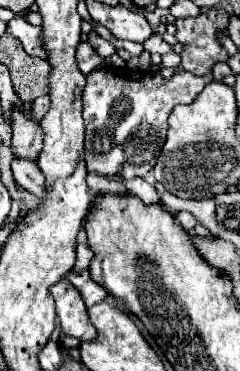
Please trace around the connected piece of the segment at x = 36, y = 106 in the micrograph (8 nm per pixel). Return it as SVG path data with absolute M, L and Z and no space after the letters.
M45 95L45 97L37 97L37 99L33 101L33 117L35 117L35 119L43 117L43 115L47 113L49 105L51 105L51 99L49 99L49 95Z

